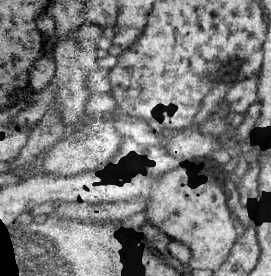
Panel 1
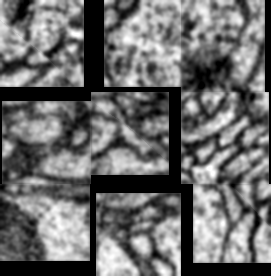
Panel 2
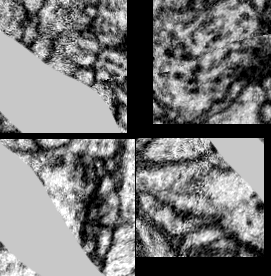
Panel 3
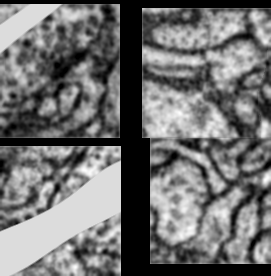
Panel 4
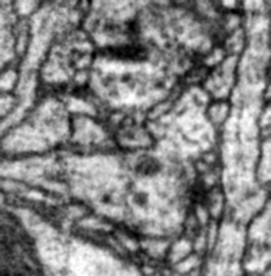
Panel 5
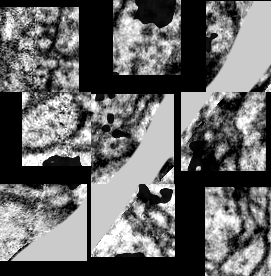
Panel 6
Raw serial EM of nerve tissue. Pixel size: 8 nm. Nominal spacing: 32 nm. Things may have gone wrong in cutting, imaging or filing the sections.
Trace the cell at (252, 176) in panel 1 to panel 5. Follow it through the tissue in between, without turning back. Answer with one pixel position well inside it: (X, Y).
(216, 200)

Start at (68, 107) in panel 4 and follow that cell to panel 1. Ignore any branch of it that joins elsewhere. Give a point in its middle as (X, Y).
(244, 94)

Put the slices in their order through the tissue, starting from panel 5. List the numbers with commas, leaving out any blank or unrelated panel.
5, 3, 6, 1, 2, 4

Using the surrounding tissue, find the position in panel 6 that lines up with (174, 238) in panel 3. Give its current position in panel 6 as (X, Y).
(27, 202)

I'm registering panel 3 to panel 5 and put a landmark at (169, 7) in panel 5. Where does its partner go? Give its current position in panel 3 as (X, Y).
(189, 18)

